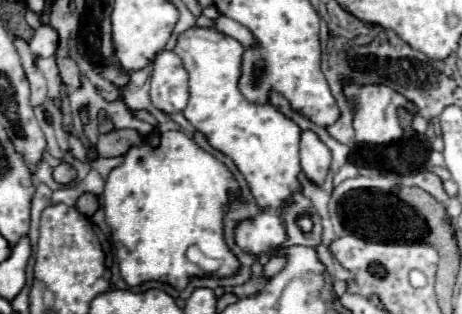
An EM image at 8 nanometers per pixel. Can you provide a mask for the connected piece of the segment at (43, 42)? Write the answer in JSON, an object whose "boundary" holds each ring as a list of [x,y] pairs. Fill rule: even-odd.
{"boundary":[[[40,26],[30,42],[30,50],[36,58],[50,58],[56,54],[58,48],[58,38],[56,38],[56,30],[52,30],[52,26]]]}

